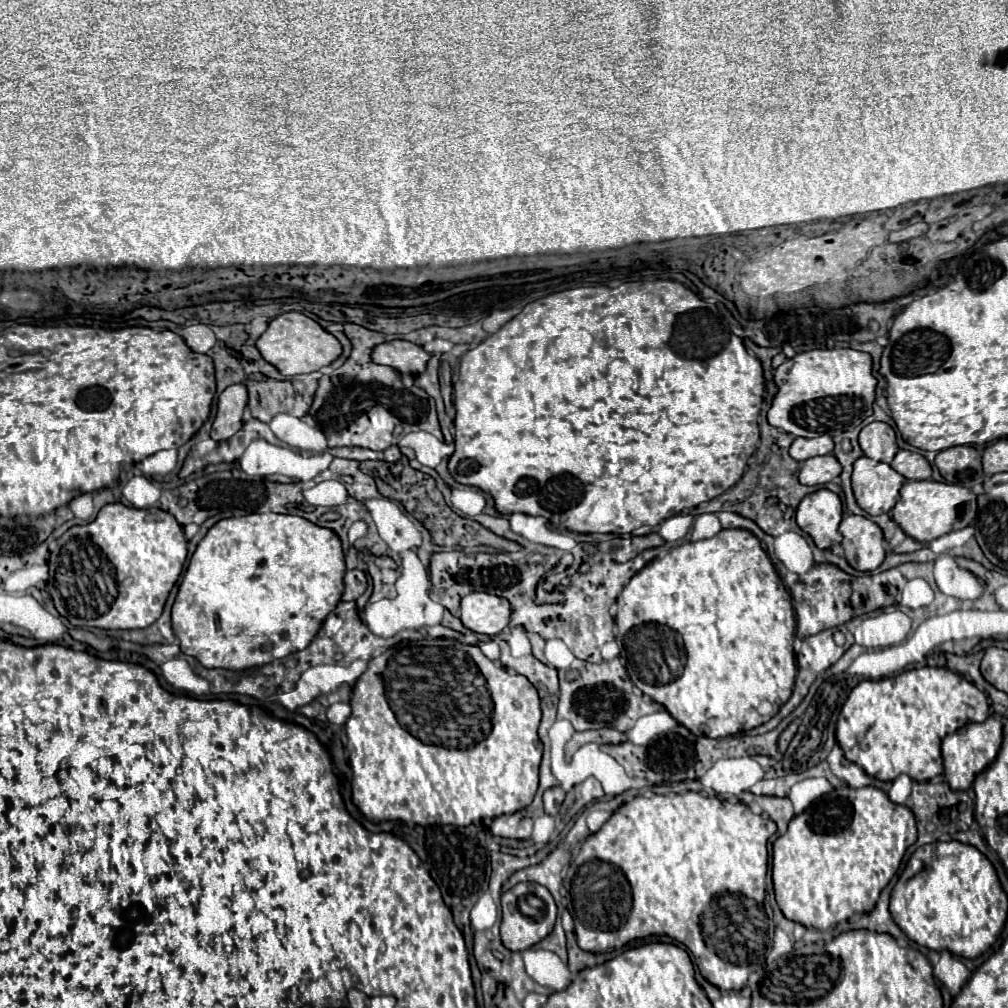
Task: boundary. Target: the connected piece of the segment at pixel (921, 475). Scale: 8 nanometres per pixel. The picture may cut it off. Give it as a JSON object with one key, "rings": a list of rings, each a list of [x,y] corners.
{"rings":[[[899,450],[895,454],[893,462],[891,462],[891,468],[897,470],[907,480],[927,480],[927,478],[931,478],[929,462],[921,454],[917,454],[917,452]]]}

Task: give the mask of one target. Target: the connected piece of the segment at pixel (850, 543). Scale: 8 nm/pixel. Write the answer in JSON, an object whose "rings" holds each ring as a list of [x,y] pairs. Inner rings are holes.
{"rings":[[[847,514],[841,520],[839,532],[843,534],[841,544],[845,550],[845,558],[855,570],[871,572],[879,568],[885,558],[883,532],[873,520],[865,516]]]}

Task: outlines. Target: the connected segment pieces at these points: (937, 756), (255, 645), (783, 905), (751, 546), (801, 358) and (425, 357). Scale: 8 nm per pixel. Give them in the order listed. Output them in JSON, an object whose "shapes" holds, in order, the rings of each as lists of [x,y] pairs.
{"shapes":[[[[949,668],[905,670],[881,680],[861,680],[851,690],[837,720],[837,742],[847,760],[877,780],[907,774],[927,782],[943,772],[941,740],[969,722],[983,722],[987,710],[987,696]]],[[[253,512],[253,514],[245,514],[245,516],[231,516],[231,518],[223,518],[219,520],[215,526],[209,528],[209,532],[205,534],[205,538],[197,544],[189,566],[185,570],[183,582],[179,584],[179,592],[171,610],[171,622],[173,622],[173,632],[179,638],[179,646],[183,654],[189,654],[193,658],[197,658],[205,668],[225,668],[225,670],[245,670],[245,668],[255,668],[255,666],[263,666],[269,664],[271,660],[277,658],[285,658],[293,652],[305,650],[309,646],[309,642],[313,640],[313,636],[319,632],[321,628],[321,620],[325,620],[325,616],[339,604],[341,600],[341,592],[343,592],[343,576],[345,576],[345,556],[343,556],[343,548],[341,548],[341,540],[339,536],[323,526],[317,526],[301,516],[291,516],[291,514],[275,514],[275,512]]],[[[839,786],[817,798],[799,816],[793,816],[787,832],[773,842],[773,888],[777,904],[785,918],[819,930],[827,930],[833,924],[847,920],[853,912],[869,912],[881,890],[895,876],[907,846],[915,840],[915,816],[907,806],[891,802],[883,790],[873,786]]],[[[729,528],[721,530],[717,536],[699,540],[699,542],[685,542],[675,550],[669,550],[663,556],[657,556],[651,560],[643,570],[639,570],[629,584],[623,588],[623,592],[617,598],[617,618],[615,618],[615,638],[617,644],[623,648],[629,668],[629,678],[637,688],[641,688],[643,694],[647,694],[651,700],[663,704],[667,712],[683,724],[687,730],[691,730],[697,736],[709,736],[709,738],[721,738],[729,734],[739,734],[741,730],[751,730],[767,720],[771,720],[781,704],[785,704],[791,696],[795,683],[795,652],[793,638],[795,638],[795,616],[791,606],[791,596],[787,594],[785,584],[781,582],[775,566],[771,564],[769,556],[761,548],[761,542],[749,532],[741,528]]],[[[831,348],[831,350],[809,350],[801,352],[795,358],[787,358],[775,370],[775,386],[777,394],[773,396],[773,404],[767,412],[767,420],[771,426],[781,428],[793,436],[815,438],[819,434],[831,434],[833,430],[853,430],[855,420],[863,420],[873,414],[871,406],[875,400],[875,384],[877,380],[871,374],[871,356],[865,352],[857,352],[851,348]]],[[[391,340],[377,344],[371,352],[371,360],[375,364],[391,366],[401,374],[421,374],[429,362],[429,354],[413,342]]]]}

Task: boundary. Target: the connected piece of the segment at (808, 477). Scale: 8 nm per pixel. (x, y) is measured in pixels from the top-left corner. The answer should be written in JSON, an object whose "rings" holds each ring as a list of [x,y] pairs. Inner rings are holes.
{"rings":[[[833,454],[813,456],[801,464],[799,482],[805,486],[821,486],[841,474],[841,464]]]}

